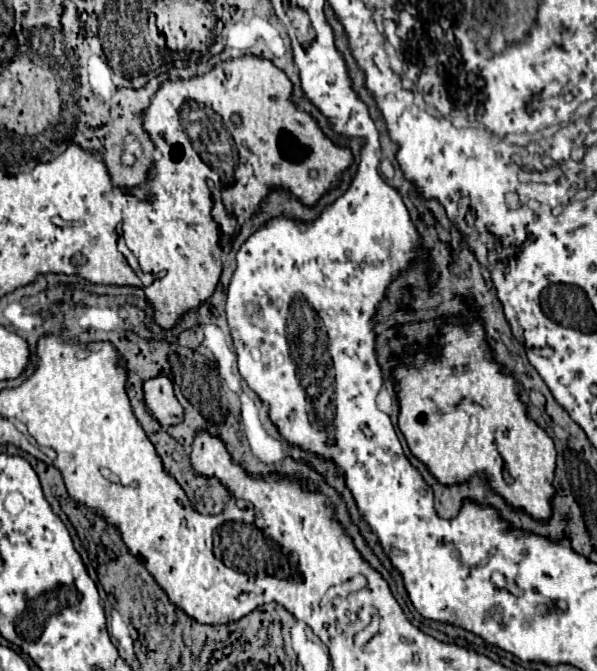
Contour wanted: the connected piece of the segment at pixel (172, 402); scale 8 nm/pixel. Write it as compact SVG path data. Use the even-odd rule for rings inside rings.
M164 376L150 378L144 384L144 398L146 398L146 406L154 412L154 418L164 428L178 424L178 422L172 422L172 420L184 420L184 408L176 400L172 384L170 384L168 378L164 378Z

